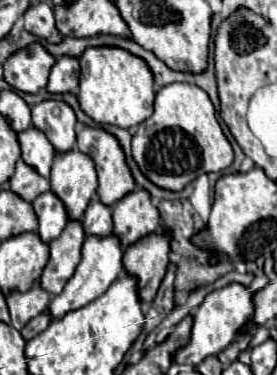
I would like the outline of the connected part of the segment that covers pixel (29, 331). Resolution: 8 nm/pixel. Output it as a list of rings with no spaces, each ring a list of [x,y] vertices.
[[[45,309],[41,315],[37,315],[37,317],[33,317],[25,327],[23,327],[23,337],[25,339],[31,339],[31,337],[35,337],[37,333],[41,333],[43,329],[47,329],[47,325],[51,323],[51,313],[49,313],[49,309]]]

